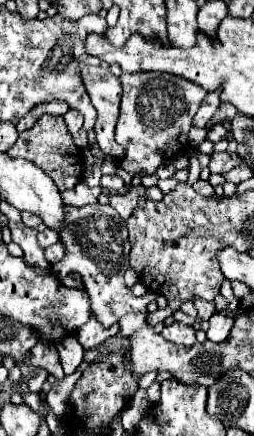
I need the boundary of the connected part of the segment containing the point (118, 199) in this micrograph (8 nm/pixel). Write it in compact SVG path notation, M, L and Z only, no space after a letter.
M131 186L129 192L123 194L123 196L121 196L121 194L111 196L111 198L109 198L109 204L119 212L119 216L121 216L123 220L127 220L127 218L131 216L131 212L135 210L139 196L147 196L147 190L145 190L143 186Z

